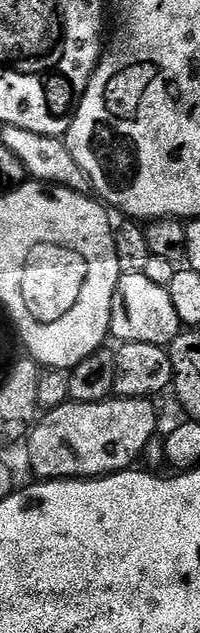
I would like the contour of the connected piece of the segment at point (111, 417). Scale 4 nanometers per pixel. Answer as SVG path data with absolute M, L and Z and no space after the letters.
M112 398L96 404L68 402L56 408L46 409L31 429L26 441L27 460L40 481L45 480L90 480L110 476L113 472L125 472L151 444L159 428L159 412L150 399L129 400Z

